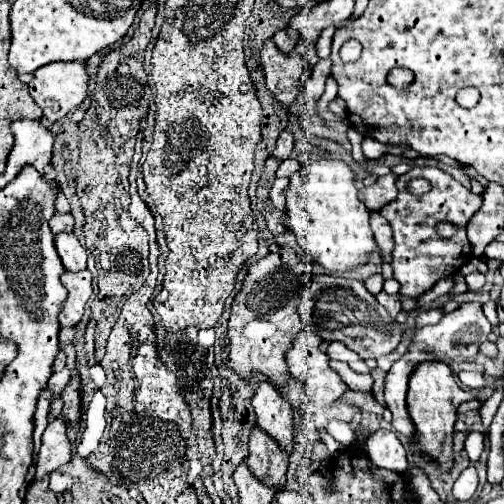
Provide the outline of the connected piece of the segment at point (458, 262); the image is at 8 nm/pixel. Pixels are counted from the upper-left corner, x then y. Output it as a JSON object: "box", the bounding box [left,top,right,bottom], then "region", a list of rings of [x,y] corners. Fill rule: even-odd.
{"box":[379,169,481,299],"region":[[[413,169],[397,179],[397,189],[397,199],[387,203],[379,213],[389,221],[393,229],[395,245],[391,251],[391,267],[393,277],[401,283],[399,293],[417,299],[439,279],[453,277],[457,269],[471,259],[471,245],[465,235],[465,225],[471,219],[471,215],[481,207],[481,195],[475,195],[471,189],[463,187],[459,181],[455,181],[441,169]],[[417,177],[423,177],[431,183],[431,191],[421,197],[409,193],[407,189],[407,183]],[[437,221],[449,221],[457,225],[457,233],[451,239],[441,239],[435,233]]]}

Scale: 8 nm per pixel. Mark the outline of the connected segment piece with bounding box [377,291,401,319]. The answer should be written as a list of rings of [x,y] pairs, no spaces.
[[[381,291],[381,293],[377,293],[377,301],[389,311],[389,315],[391,315],[393,319],[399,315],[399,311],[401,311],[401,301],[399,301],[397,295],[387,295],[385,291]]]

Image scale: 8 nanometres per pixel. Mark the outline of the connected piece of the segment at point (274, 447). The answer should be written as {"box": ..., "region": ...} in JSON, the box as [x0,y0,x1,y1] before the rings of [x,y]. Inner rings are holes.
{"box":[247,427,289,489],"region":[[[251,427],[249,431],[249,459],[247,459],[251,471],[263,479],[265,485],[273,485],[275,489],[281,489],[285,483],[287,463],[289,455],[283,451],[265,431],[259,431],[259,427]]]}

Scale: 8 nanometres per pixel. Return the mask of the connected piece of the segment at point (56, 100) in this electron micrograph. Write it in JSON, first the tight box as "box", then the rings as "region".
{"box":[29,63,89,123],"region":[[[51,63],[33,73],[29,93],[43,109],[45,119],[53,123],[63,119],[63,115],[67,115],[87,97],[87,81],[89,77],[83,63]]]}

